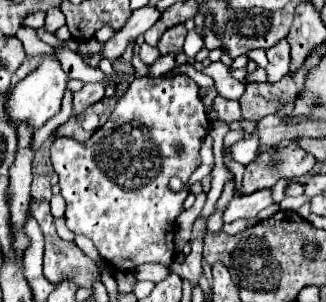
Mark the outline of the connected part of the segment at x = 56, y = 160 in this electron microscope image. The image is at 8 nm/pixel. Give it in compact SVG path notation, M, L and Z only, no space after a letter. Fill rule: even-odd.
M178 74L174 78L136 78L130 84L130 88L118 98L118 104L116 104L114 112L110 114L110 120L100 130L96 130L88 142L80 144L80 142L74 142L72 138L56 138L52 148L50 148L52 166L54 166L54 172L60 176L60 190L62 190L62 196L66 198L66 226L68 226L68 230L74 232L74 234L82 234L82 236L90 238L94 242L94 246L98 248L100 256L104 258L104 262L114 266L114 268L116 268L116 262L118 262L118 270L134 270L138 264L144 264L144 262L158 262L158 264L170 266L174 262L174 256L176 256L176 250L174 250L174 222L176 222L176 218L182 210L182 202L188 196L188 178L202 164L200 162L200 146L202 146L202 138L206 134L208 134L208 116L206 116L202 100L200 100L200 88L190 76ZM178 140L184 140L182 154L176 152ZM172 176L178 176L184 182L184 188L178 194L168 190L168 180Z

